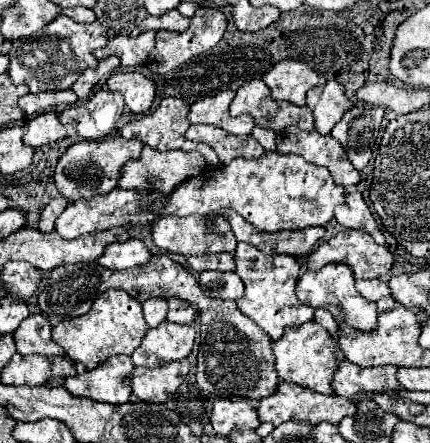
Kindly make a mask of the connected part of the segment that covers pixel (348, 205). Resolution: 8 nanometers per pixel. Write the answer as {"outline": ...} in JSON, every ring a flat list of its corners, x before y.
{"outline":[[359,191,349,193,345,205,339,205,339,207,335,209,335,215,337,215,337,217,335,217,337,223,341,223,343,227,349,227,349,229,361,227,361,229,365,229,369,235,373,235,373,239,375,239,379,245,385,245,385,235,381,233,379,225,375,223,375,217,373,217,373,213,369,211,369,207,367,207,367,203,365,203,365,199,363,199,363,195,361,195]]}

